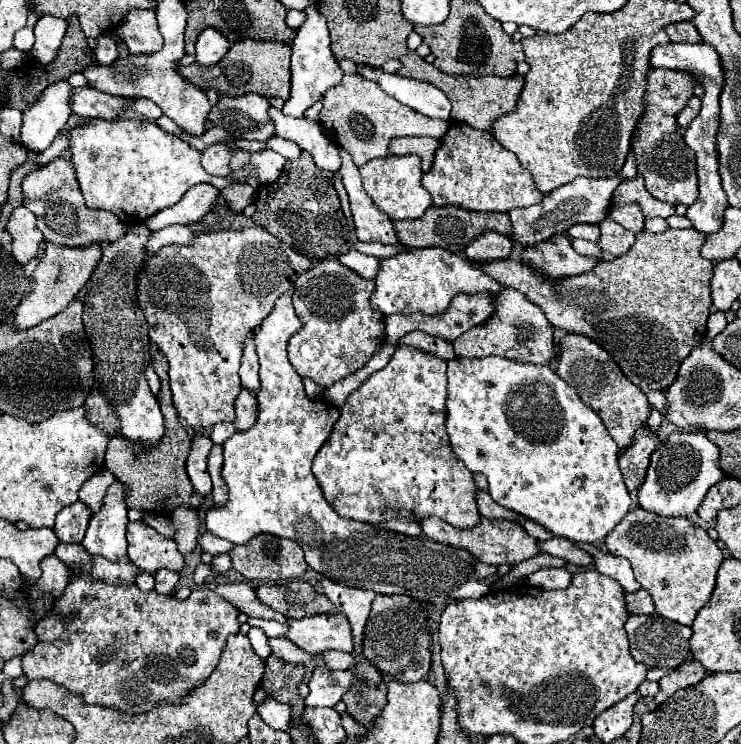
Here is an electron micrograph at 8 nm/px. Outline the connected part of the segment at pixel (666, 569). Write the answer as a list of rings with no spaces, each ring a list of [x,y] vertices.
[[[644,509],[630,511],[606,537],[606,547],[612,555],[626,557],[632,563],[636,581],[642,585],[642,589],[646,589],[650,593],[656,613],[670,621],[682,623],[682,625],[692,625],[696,613],[708,603],[708,599],[714,591],[718,567],[724,559],[718,545],[708,537],[706,529],[702,529],[700,525],[692,523],[686,517],[662,517],[662,515],[644,511]]]

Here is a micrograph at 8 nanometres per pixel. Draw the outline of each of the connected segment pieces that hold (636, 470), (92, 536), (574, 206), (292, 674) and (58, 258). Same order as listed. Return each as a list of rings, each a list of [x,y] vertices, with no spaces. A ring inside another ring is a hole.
[[[642,427],[640,431],[636,431],[632,447],[628,447],[628,451],[624,451],[620,455],[620,469],[622,469],[628,491],[636,491],[644,483],[650,455],[658,447],[658,443],[660,441],[658,441],[656,433]]]
[[[114,481],[108,487],[102,509],[90,517],[90,525],[82,541],[84,549],[92,555],[104,555],[106,559],[116,559],[124,555],[128,525],[126,515],[128,515],[126,485]]]
[[[578,177],[570,181],[568,185],[562,185],[554,189],[552,193],[546,193],[544,199],[532,207],[526,209],[512,209],[508,211],[512,221],[512,233],[510,237],[522,245],[534,245],[540,243],[552,235],[566,233],[572,225],[580,223],[600,223],[606,219],[606,211],[612,205],[612,193],[622,183],[622,177],[610,177],[610,179],[586,179]]]
[[[274,655],[266,659],[266,673],[260,687],[264,687],[264,691],[272,691],[272,697],[278,703],[292,703],[292,719],[304,711],[304,699],[298,693],[298,685],[302,683],[304,673],[304,667],[284,663]]]
[[[46,243],[44,255],[32,273],[32,281],[34,281],[32,289],[16,307],[12,323],[18,329],[30,329],[30,327],[38,325],[40,321],[54,317],[64,307],[68,307],[68,303],[74,301],[78,291],[90,279],[100,257],[102,257],[100,243],[92,243],[92,245],[84,245],[84,247],[58,247],[54,243]]]

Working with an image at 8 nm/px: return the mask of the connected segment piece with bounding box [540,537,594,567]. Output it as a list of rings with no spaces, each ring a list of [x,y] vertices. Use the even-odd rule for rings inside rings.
[[[552,537],[548,541],[540,541],[540,551],[542,553],[550,553],[554,557],[562,557],[568,563],[580,565],[580,567],[588,567],[594,563],[594,557],[580,549],[576,543],[572,543],[570,539],[562,539],[562,537]]]

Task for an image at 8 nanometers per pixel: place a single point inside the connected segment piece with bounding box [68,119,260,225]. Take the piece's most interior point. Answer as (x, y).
(132, 168)

